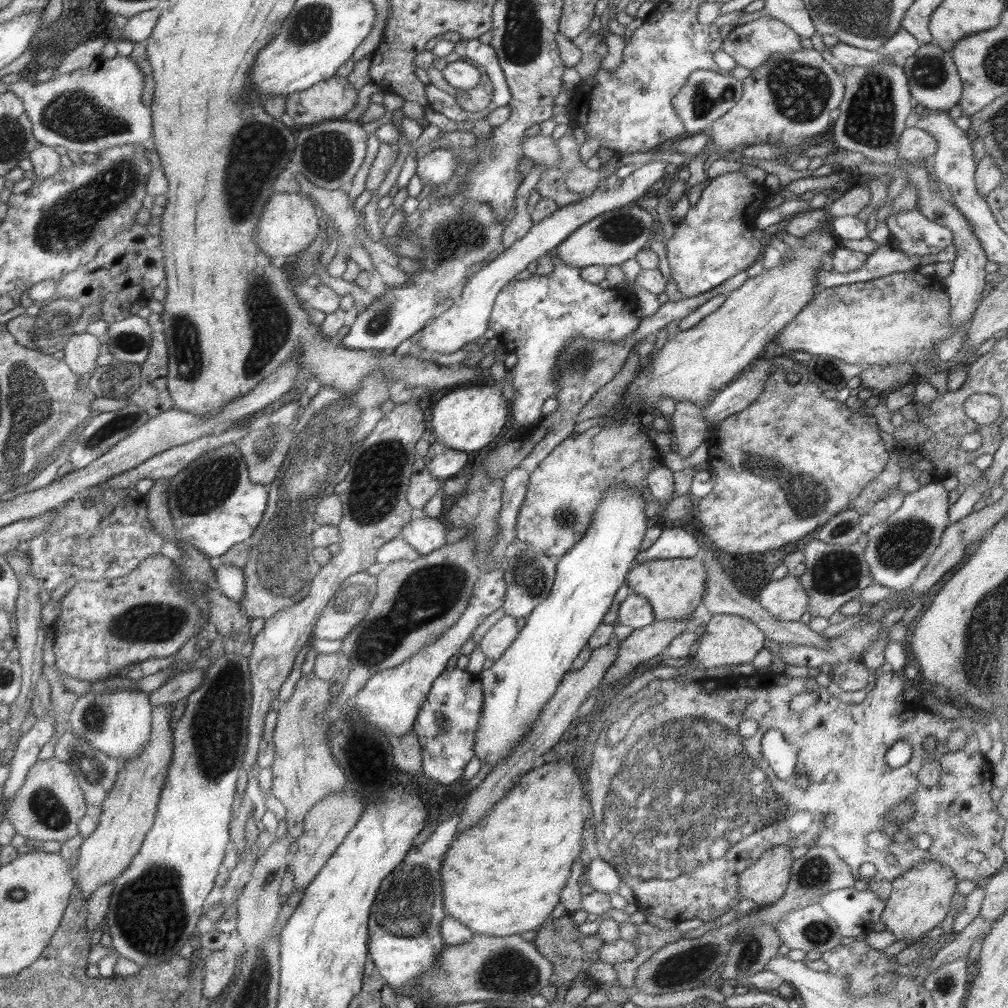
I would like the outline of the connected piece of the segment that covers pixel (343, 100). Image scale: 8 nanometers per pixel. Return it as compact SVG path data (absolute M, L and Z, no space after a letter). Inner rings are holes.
M335 74L305 90L289 93L285 96L284 112L293 119L294 124L315 124L342 118L346 112L355 107L356 98L357 92L351 88L349 80Z

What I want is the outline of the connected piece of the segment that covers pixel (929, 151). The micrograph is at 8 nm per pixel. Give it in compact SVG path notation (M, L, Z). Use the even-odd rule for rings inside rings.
M916 127L905 128L896 141L896 156L906 162L931 157L936 150L935 140Z

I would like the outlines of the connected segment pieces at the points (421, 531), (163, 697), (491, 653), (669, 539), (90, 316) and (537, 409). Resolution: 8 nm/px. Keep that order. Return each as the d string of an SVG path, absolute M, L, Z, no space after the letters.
M423 517L409 520L401 527L399 535L419 555L425 555L445 544L448 530L440 518Z
M201 670L182 672L168 679L158 690L149 693L151 706L161 703L175 704L177 700L187 697L195 688L202 684L204 674Z
M506 615L499 618L496 624L482 633L478 648L487 659L493 662L497 661L509 644L515 640L518 634L515 622L515 618Z
M681 527L667 528L660 532L655 542L635 556L634 564L647 559L691 558L699 554L699 542Z
M52 299L47 304L40 305L38 317L22 313L8 320L4 326L17 344L52 354L57 350L62 350L66 343L66 336L71 333L83 333L86 325L96 319L99 315L99 307L95 307L93 303L95 302L82 308L81 304L75 300Z
M551 254L551 265L553 271L546 276L536 273L527 280L511 280L505 284L495 297L488 328L495 331L506 354L513 354L516 359L515 365L511 367L512 387L515 388L515 399L511 402L511 426L505 431L505 435L497 439L494 444L501 446L507 440L526 438L532 429L537 426L543 418L541 404L546 398L552 398L557 392L555 383L555 356L563 350L565 344L569 344L573 338L583 336L587 340L595 342L617 342L629 336L639 324L640 318L633 315L638 308L637 298L630 289L626 288L599 288L598 284L590 284L582 280L580 269L575 266L564 264L559 257Z

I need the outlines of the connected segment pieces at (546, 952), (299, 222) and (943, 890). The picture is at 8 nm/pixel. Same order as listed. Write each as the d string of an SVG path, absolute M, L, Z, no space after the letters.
M567 913L557 919L549 919L541 923L532 943L541 955L551 961L552 973L549 984L557 988L562 984L571 986L576 974L579 974L579 972L587 973L588 966L599 960L599 947L603 945L603 940L599 938L597 933L587 936L582 935L578 926L572 925L570 914Z
M274 192L261 212L255 232L253 232L253 239L255 239L257 247L273 260L289 260L307 248L317 236L317 232L319 232L319 225L312 200L301 192Z
M925 860L925 862L911 866L901 876L897 876L891 881L891 894L884 902L880 922L895 936L895 941L924 940L925 933L935 926L939 926L945 918L945 914L948 913L957 883L955 874L947 866L943 866L935 860Z

